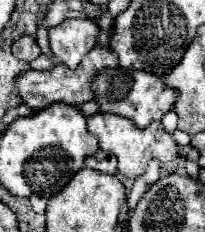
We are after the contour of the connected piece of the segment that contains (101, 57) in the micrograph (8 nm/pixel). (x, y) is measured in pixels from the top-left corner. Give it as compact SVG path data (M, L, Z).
M96 45L80 63L78 69L66 69L66 65L56 65L50 71L26 71L22 75L18 75L16 81L16 89L18 95L22 99L22 103L26 103L32 109L42 109L48 107L52 103L70 103L70 105L78 105L84 101L92 99L92 89L90 89L90 81L94 77L96 71L100 69L108 69L108 67L118 67L118 59L108 51L108 47L100 47Z

